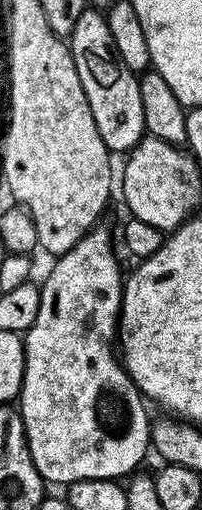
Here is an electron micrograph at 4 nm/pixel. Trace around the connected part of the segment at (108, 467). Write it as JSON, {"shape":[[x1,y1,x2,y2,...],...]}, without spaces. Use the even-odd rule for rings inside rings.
{"shape":[[96,226,83,235,77,246,73,246,52,264,55,265,52,266,51,273,41,280,41,310,37,310,37,319,26,332,23,341,25,374,23,389,17,397,17,407,23,416,23,429,27,435,27,449,33,458,33,466,37,466,41,478,48,485,70,486,82,480,118,481,130,477,138,469,135,467,146,458,147,452,149,456,153,420,152,417,147,417,148,405,113,347,125,276,124,273,119,273,119,260,111,249,111,236,103,226],[103,392,116,396,123,403,123,420,127,425,120,436,110,436,99,425,98,404]]}

